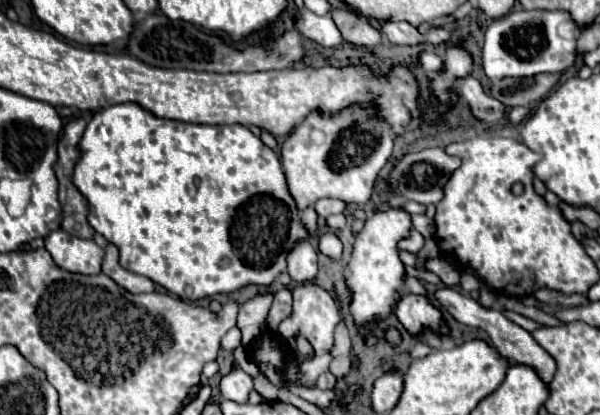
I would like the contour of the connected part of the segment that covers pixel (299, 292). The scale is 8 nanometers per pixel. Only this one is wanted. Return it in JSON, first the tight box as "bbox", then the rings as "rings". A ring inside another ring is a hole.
{"bbox":[279,284,339,352],"rings":[[[303,284],[293,288],[293,314],[279,324],[279,334],[283,338],[295,338],[297,334],[305,336],[315,352],[327,352],[333,346],[333,330],[339,322],[337,306],[329,292],[319,288],[317,284]]]}

